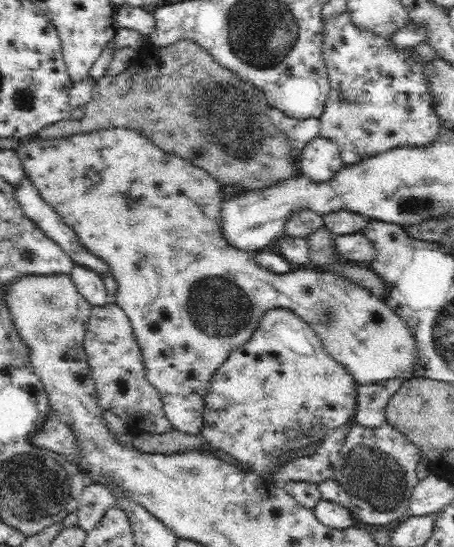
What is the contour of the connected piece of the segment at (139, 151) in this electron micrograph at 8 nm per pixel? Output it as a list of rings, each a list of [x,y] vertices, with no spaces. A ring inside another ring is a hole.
[[[124,127],[95,130],[56,139],[42,139],[39,136],[31,136],[30,140],[25,141],[25,139],[22,139],[16,153],[21,159],[26,176],[33,183],[35,189],[39,191],[41,199],[45,200],[49,206],[52,206],[59,213],[59,216],[73,229],[73,232],[77,233],[79,241],[85,245],[85,248],[91,254],[103,259],[109,265],[110,272],[118,284],[118,291],[112,301],[125,311],[131,321],[135,339],[139,343],[139,347],[141,347],[145,376],[147,381],[159,391],[163,401],[163,410],[166,417],[171,421],[173,429],[193,435],[200,434],[200,430],[204,426],[203,406],[205,406],[205,397],[203,396],[207,394],[209,380],[213,378],[217,368],[227,360],[233,350],[242,347],[247,341],[251,340],[251,336],[259,326],[261,317],[268,310],[274,308],[292,310],[299,318],[310,324],[317,337],[321,339],[321,343],[330,354],[330,357],[339,362],[341,366],[344,366],[345,370],[351,374],[359,385],[373,384],[377,381],[383,382],[383,380],[389,380],[389,378],[402,378],[403,381],[406,381],[413,377],[415,362],[417,362],[414,335],[407,327],[407,323],[389,308],[385,300],[379,299],[373,293],[369,293],[367,288],[357,283],[351,283],[341,273],[333,271],[317,270],[305,266],[297,267],[285,274],[275,274],[259,266],[254,261],[253,253],[231,246],[220,229],[221,203],[225,200],[222,192],[223,184],[213,178],[205,169],[195,166],[177,154],[164,151],[162,148],[155,146],[151,139],[135,130],[125,129]]]

